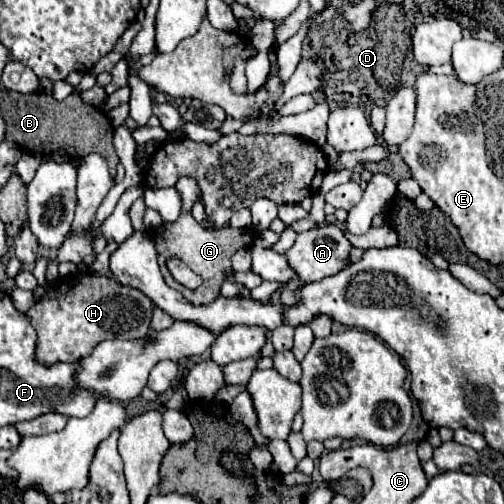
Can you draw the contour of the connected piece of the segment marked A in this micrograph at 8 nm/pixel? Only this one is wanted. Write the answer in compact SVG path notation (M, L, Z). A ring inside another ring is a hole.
M324 223L318 229L298 233L294 245L288 249L288 253L284 253L284 257L286 257L288 265L292 267L292 271L302 281L312 283L312 281L322 281L324 277L330 277L330 275L338 273L340 269L344 269L350 249L352 249L352 243L344 237L344 231L340 229L340 225Z

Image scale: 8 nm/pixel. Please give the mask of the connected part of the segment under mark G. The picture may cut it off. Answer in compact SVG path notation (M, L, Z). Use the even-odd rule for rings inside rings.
M180 177L180 181L176 183L176 191L180 193L182 199L182 211L180 217L172 223L162 223L158 229L150 231L150 237L156 245L156 253L158 253L158 265L160 271L164 275L164 281L180 291L192 305L208 305L212 303L218 295L220 295L220 285L224 281L224 273L230 271L230 255L236 253L238 249L250 249L254 243L254 233L250 229L220 229L220 231L206 231L202 225L196 223L196 219L192 217L190 209L194 205L194 201L200 199L200 189L196 185L196 181L192 177ZM170 257L178 257L182 259L194 273L198 273L202 277L202 285L194 291L186 289L184 285L176 283L170 275L170 271L166 269L166 259Z

